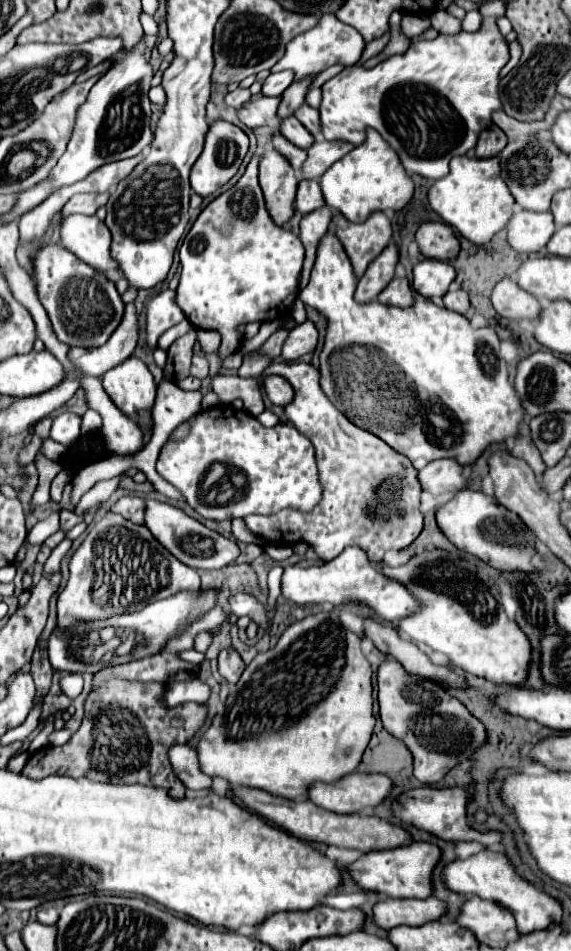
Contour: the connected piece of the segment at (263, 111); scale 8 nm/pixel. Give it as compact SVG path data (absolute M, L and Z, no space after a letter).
M262 96L258 100L252 100L248 104L244 104L240 110L238 110L238 116L240 120L250 126L250 128L256 128L256 126L264 126L268 120L272 120L272 114L276 116L276 110L278 110L278 104L280 104L280 96Z

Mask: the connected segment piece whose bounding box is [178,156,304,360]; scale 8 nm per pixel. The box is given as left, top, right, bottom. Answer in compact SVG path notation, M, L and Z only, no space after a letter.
M254 156L236 186L232 186L228 192L222 192L200 212L180 248L182 278L178 284L178 304L192 326L202 330L218 330L222 334L222 346L218 350L220 360L238 352L242 346L242 326L248 322L266 322L288 316L290 312L286 310L298 296L304 246L298 236L284 228L278 228L268 216L262 190L258 186L258 162L260 156Z

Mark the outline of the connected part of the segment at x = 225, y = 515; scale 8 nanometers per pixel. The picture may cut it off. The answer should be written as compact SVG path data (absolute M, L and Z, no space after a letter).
M220 404L212 410L206 410L194 416L190 422L192 432L186 440L164 444L156 462L156 470L166 482L178 488L186 496L188 504L204 518L220 522L232 518L246 518L250 514L272 514L288 506L294 506L298 510L310 510L318 504L320 484L314 460L314 446L290 422L266 428L248 412L232 410L232 406L228 404Z

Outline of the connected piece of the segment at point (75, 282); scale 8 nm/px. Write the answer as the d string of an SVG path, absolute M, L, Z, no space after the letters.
M46 244L42 248L36 248L32 254L32 268L38 298L50 316L58 340L68 346L102 346L116 330L124 314L124 302L114 282L96 268L78 260L60 244Z

